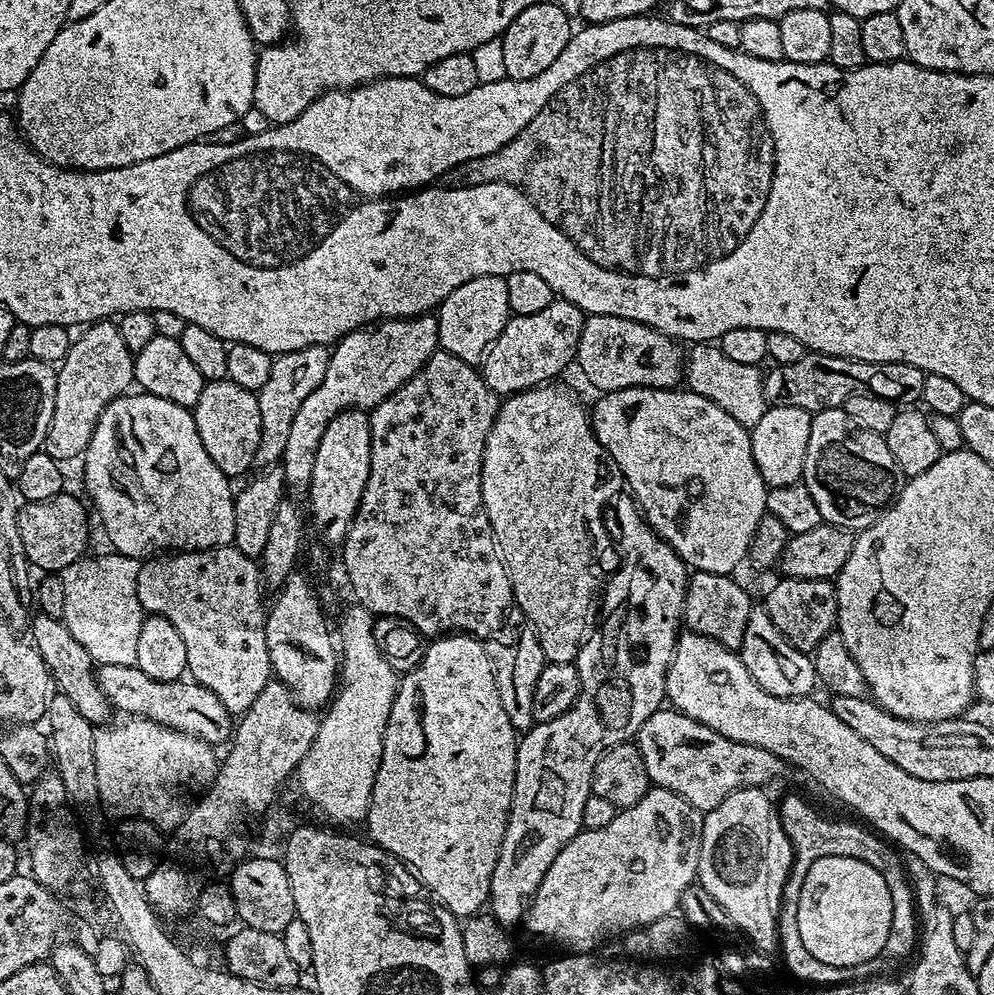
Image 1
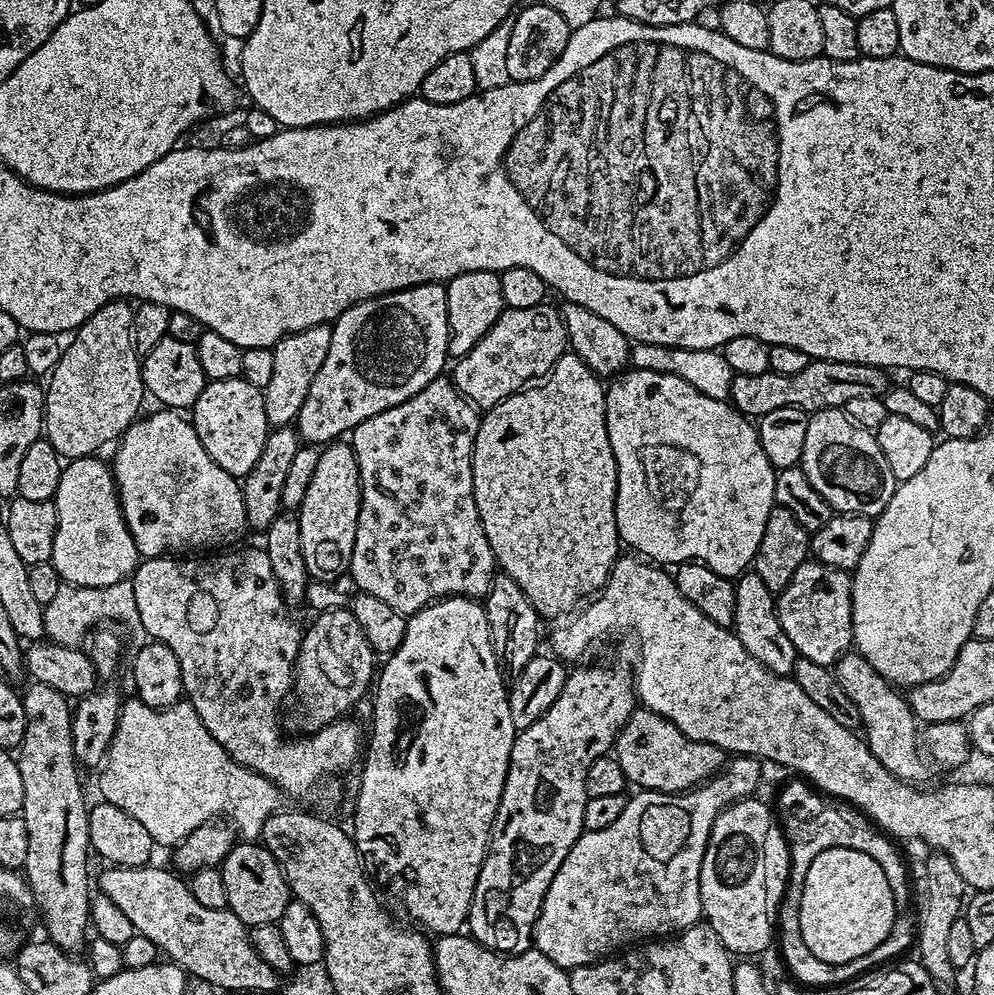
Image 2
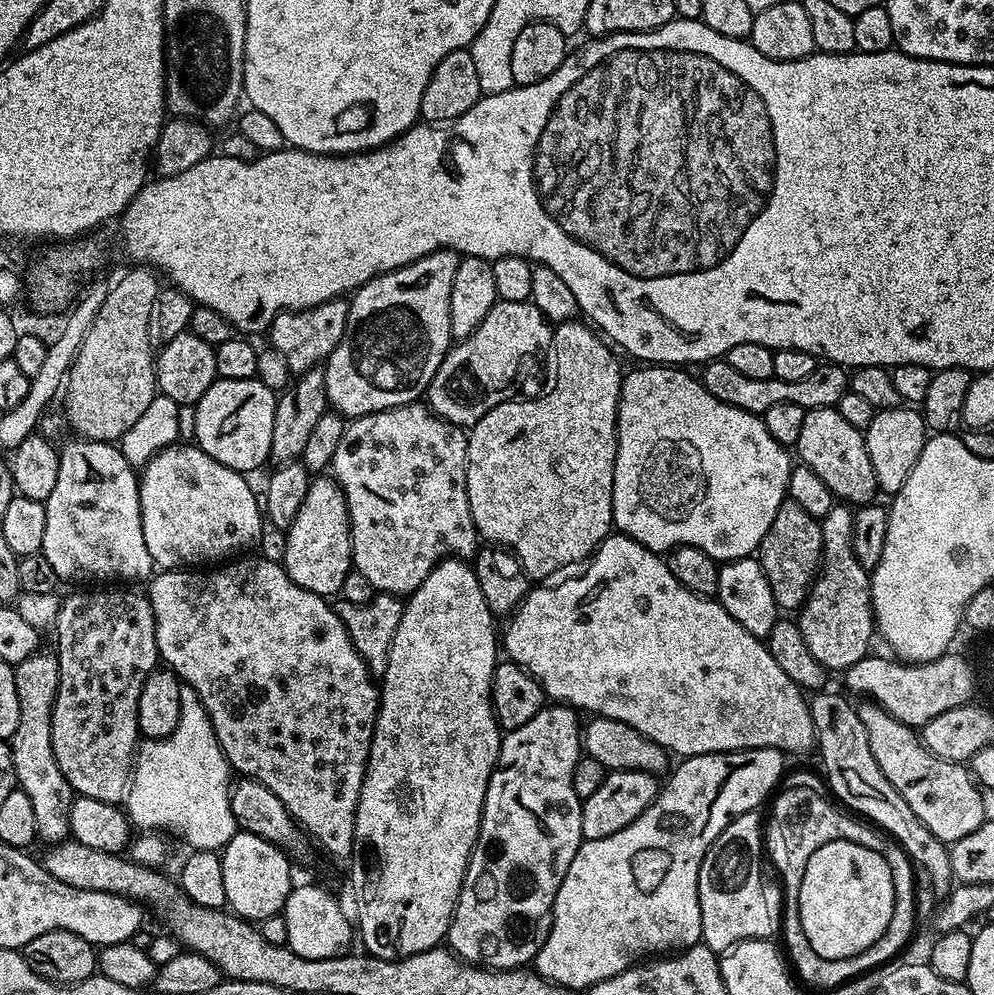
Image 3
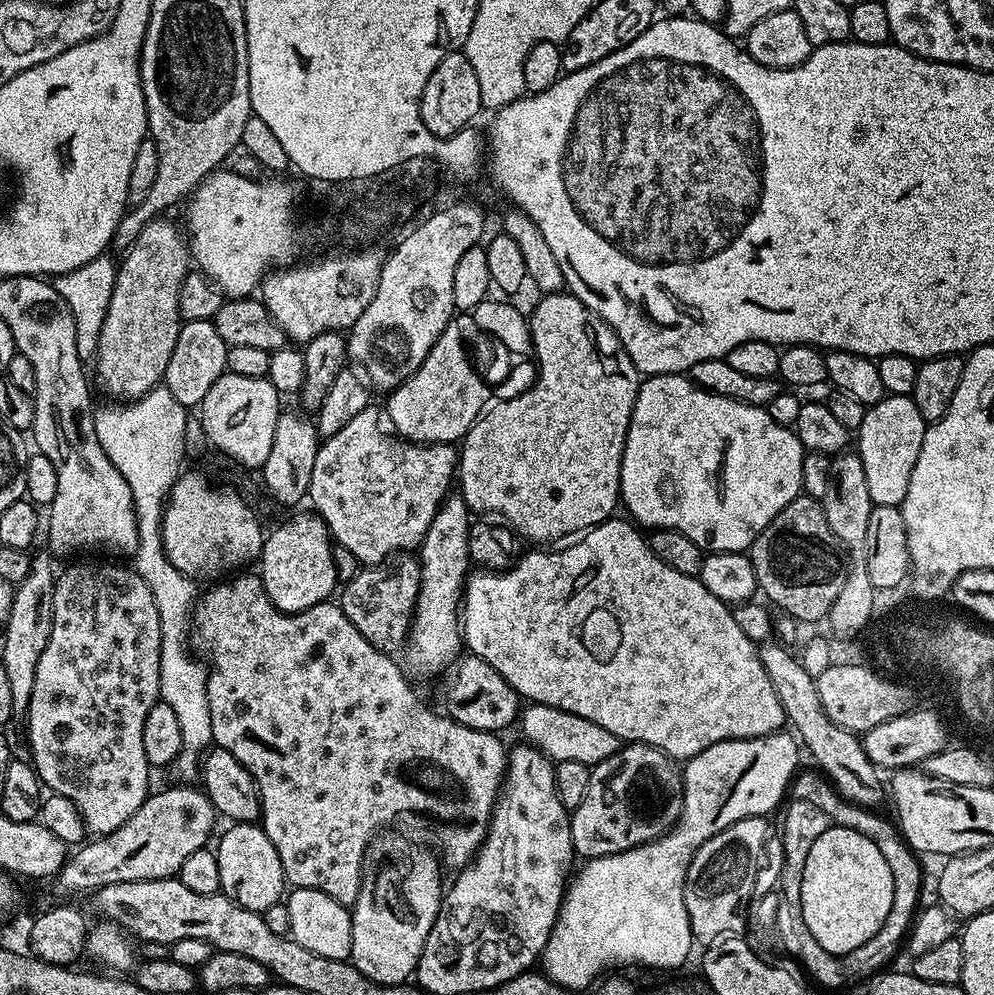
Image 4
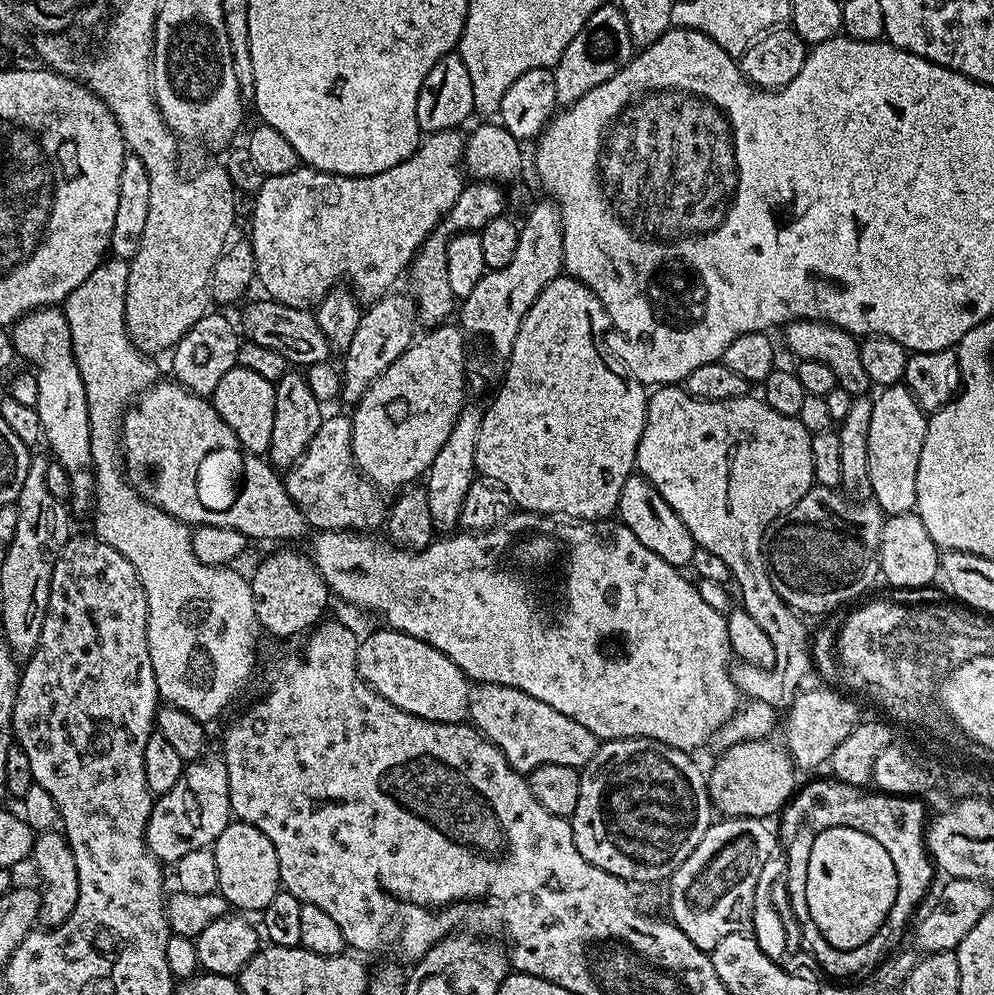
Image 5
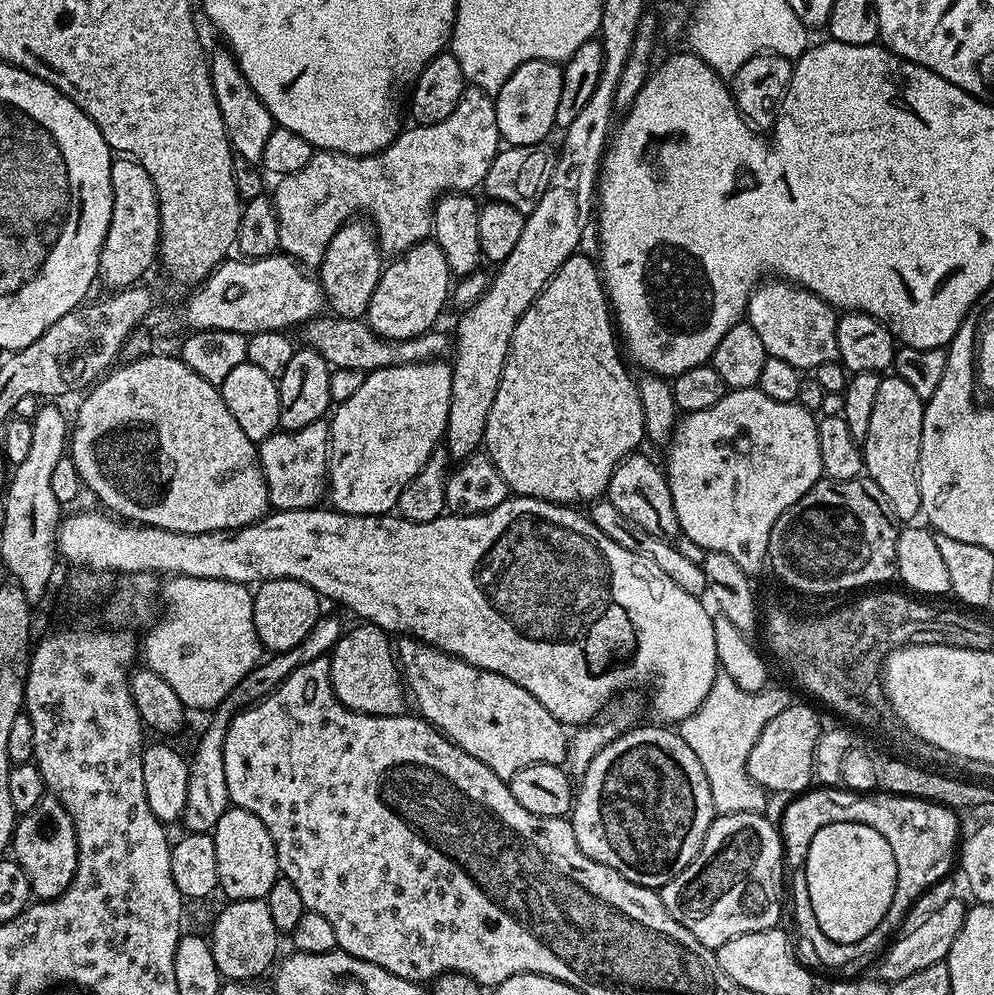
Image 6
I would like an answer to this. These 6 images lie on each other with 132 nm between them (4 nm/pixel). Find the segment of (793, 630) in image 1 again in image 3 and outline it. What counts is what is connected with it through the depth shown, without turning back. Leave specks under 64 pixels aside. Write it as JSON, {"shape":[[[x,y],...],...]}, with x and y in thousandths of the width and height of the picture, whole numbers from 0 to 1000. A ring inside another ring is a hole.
{"shape":[[[838,506],[835,517],[825,523],[829,534],[829,562],[821,584],[803,613],[803,626],[807,641],[819,661],[831,673],[841,677],[859,669],[874,658],[879,640],[877,621],[877,581],[874,572],[863,565],[857,552],[857,531],[861,527],[858,512],[852,506]]]}

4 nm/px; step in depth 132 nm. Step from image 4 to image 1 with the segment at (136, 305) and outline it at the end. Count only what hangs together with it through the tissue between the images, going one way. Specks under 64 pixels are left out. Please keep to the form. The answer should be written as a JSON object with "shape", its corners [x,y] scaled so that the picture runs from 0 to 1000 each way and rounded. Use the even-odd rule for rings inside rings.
{"shape":[[[112,321],[102,322],[95,326],[90,326],[84,331],[80,339],[76,338],[71,343],[69,354],[63,363],[56,370],[56,399],[50,409],[54,412],[54,420],[50,420],[50,432],[46,432],[46,440],[42,453],[50,456],[50,460],[67,464],[75,460],[84,459],[89,451],[91,440],[95,436],[95,428],[99,428],[99,420],[103,412],[112,402],[117,402],[120,398],[126,397],[130,393],[129,389],[134,389],[135,379],[133,377],[133,364],[135,356],[127,352],[127,344],[123,344],[120,325]]]}

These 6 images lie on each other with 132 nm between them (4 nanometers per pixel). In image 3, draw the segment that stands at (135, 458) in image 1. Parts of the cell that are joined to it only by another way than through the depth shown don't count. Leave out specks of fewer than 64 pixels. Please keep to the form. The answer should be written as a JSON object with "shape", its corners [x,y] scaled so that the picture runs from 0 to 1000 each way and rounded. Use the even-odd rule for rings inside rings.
{"shape":[[[178,444],[172,446],[170,450],[161,451],[148,466],[144,467],[143,473],[139,478],[141,484],[141,512],[143,513],[143,541],[147,541],[147,553],[151,553],[151,561],[153,562],[154,568],[161,573],[185,573],[190,569],[213,569],[218,565],[228,564],[230,561],[244,556],[241,554],[243,554],[248,547],[257,545],[258,538],[262,535],[262,523],[264,527],[264,507],[260,502],[259,495],[257,498],[257,496],[254,495],[253,488],[245,483],[248,481],[246,481],[242,475],[223,468],[223,464],[211,460],[211,456],[207,456],[196,445],[185,445],[186,444]]]}

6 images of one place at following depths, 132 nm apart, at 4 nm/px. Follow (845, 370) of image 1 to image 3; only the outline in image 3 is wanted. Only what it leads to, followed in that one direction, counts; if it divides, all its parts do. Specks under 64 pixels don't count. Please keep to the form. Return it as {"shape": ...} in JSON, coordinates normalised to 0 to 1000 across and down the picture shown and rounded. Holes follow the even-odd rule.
{"shape":[[[721,360],[707,367],[706,385],[718,400],[730,404],[734,408],[742,408],[742,412],[768,416],[775,408],[783,408],[783,404],[799,404],[809,411],[840,410],[841,405],[855,392],[855,378],[846,367],[832,364],[822,365],[819,376],[807,380],[807,384],[787,384],[780,380],[749,380],[742,376],[731,361]]]}

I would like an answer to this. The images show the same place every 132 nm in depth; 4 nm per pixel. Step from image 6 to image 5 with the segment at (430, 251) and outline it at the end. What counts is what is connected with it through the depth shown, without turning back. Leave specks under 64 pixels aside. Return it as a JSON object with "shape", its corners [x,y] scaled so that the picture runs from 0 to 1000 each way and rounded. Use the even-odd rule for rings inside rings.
{"shape":[[[398,296],[385,297],[383,302],[377,302],[375,306],[365,311],[356,341],[353,342],[350,350],[345,351],[346,366],[344,365],[341,401],[347,402],[350,408],[357,408],[370,395],[370,389],[416,345],[416,339],[420,337],[419,330],[421,331],[421,315],[418,305],[409,296],[408,298]]]}

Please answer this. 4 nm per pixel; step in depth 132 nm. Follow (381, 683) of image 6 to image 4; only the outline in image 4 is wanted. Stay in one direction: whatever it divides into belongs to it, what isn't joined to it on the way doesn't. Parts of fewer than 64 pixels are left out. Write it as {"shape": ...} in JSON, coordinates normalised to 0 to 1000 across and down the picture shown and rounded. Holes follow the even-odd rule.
{"shape":[[[467,657],[460,662],[446,676],[447,682],[447,712],[446,715],[460,724],[465,730],[473,730],[477,734],[486,736],[506,737],[506,732],[511,732],[520,727],[525,715],[525,701],[485,661],[474,657]]]}

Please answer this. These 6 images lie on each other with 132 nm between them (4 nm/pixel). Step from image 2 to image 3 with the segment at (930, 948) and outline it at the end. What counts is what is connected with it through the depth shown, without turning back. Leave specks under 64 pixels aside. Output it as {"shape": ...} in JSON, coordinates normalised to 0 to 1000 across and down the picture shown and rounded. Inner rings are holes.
{"shape":[[[833,694],[820,696],[820,701],[816,701],[814,705],[814,712],[821,734],[821,750],[823,756],[825,752],[827,768],[838,796],[854,815],[875,825],[897,841],[918,865],[936,877],[936,886],[943,902],[953,901],[960,891],[955,849],[942,842],[925,826],[924,820],[912,809],[907,798],[896,790],[895,784],[887,777],[875,755],[871,730],[867,729],[867,724],[863,721],[862,711],[849,701]]]}

